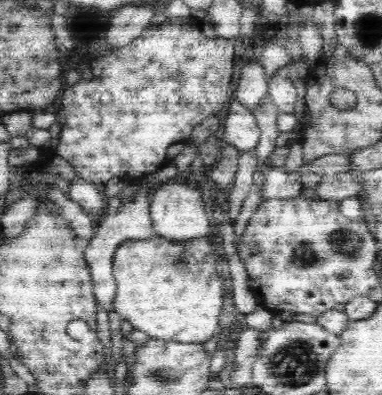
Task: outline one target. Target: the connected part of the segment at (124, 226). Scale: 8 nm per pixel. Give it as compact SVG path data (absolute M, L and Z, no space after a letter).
M147 175L145 178L140 178L139 180L134 181L138 184L138 190L135 197L123 201L122 205L118 208L118 211L114 215L105 216L104 219L97 221L95 236L89 240L87 247L83 252L85 261L87 261L87 266L89 267L89 272L91 273L95 298L106 313L114 312L113 302L115 302L115 292L117 292L117 285L115 277L113 276L112 266L117 247L123 241L146 239L151 236L155 236L151 222L151 215L149 215L151 200L149 200L146 195L147 192L149 192L149 189L146 186L146 184L149 182L147 181L149 176L151 175Z

